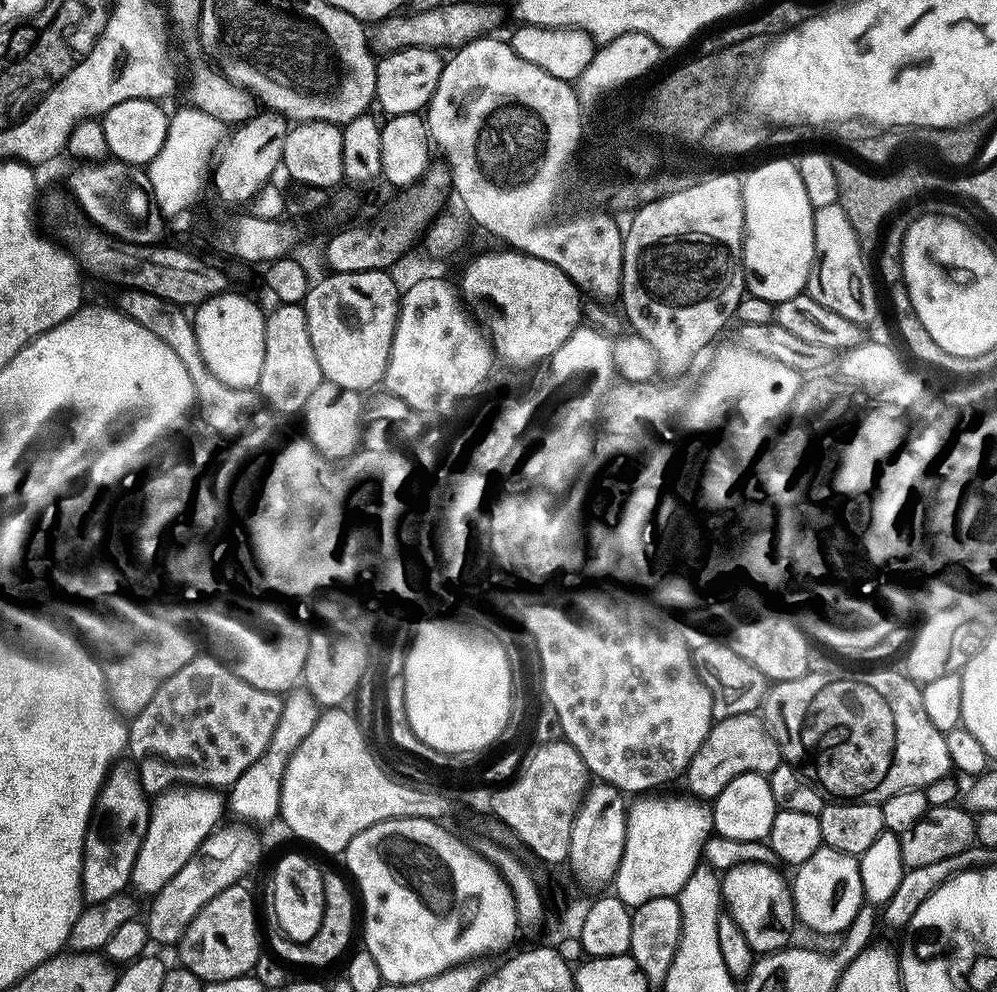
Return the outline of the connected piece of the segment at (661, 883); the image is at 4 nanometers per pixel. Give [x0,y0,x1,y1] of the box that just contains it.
[614,798,714,910]

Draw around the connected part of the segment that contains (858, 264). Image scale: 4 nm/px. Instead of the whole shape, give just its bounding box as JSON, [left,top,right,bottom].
[807,202,876,326]

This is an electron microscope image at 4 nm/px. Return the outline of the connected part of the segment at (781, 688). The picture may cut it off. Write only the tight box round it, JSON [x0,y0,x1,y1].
[758,666,953,805]

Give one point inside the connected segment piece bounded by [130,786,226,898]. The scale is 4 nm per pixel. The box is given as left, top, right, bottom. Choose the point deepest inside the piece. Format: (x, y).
(180, 819)

